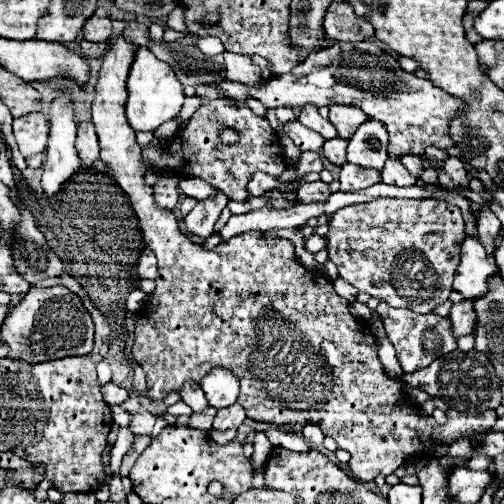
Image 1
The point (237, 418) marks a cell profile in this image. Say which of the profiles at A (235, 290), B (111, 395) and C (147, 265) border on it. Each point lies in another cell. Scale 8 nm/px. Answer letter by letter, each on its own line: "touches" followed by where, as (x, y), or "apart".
A: touches (243, 408)
B: apart
C: apart

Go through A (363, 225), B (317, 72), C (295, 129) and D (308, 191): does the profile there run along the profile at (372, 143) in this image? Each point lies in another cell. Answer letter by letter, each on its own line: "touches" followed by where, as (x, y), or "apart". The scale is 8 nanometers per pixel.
A: apart
B: touches (386, 131)
C: apart
D: apart

